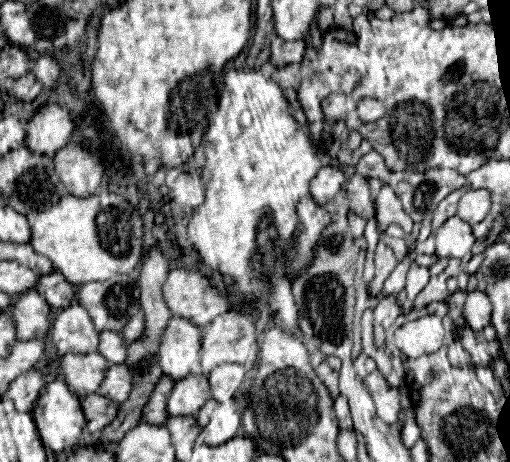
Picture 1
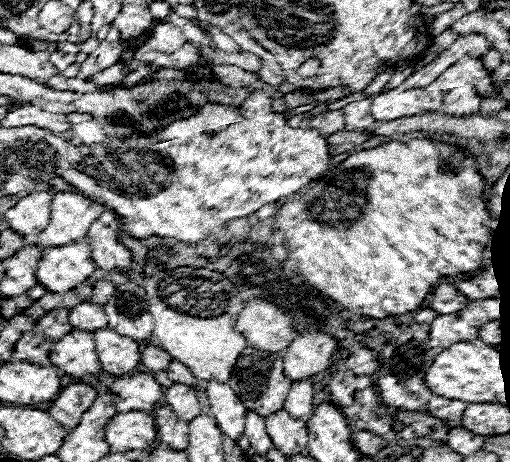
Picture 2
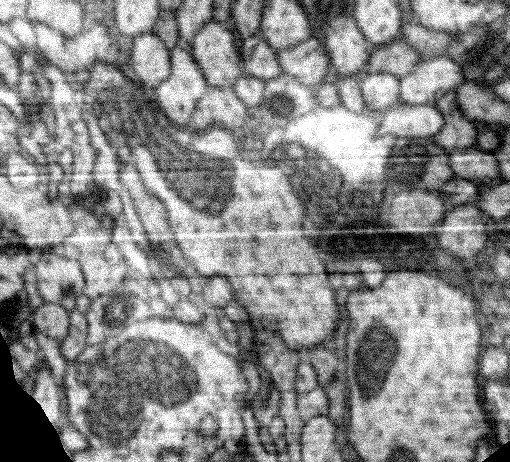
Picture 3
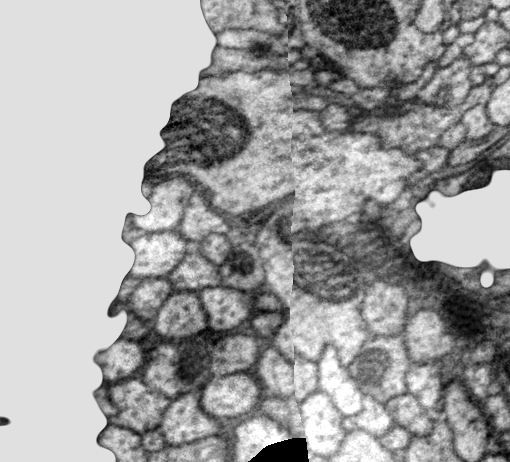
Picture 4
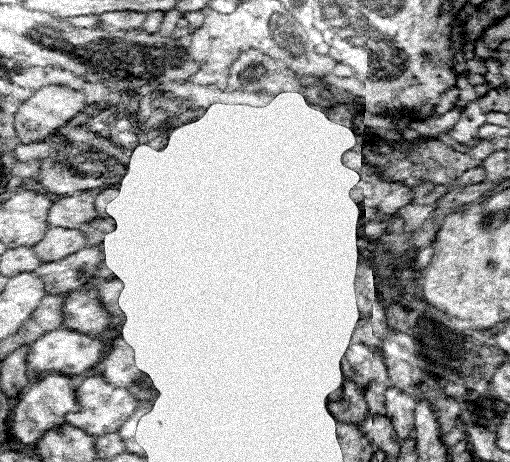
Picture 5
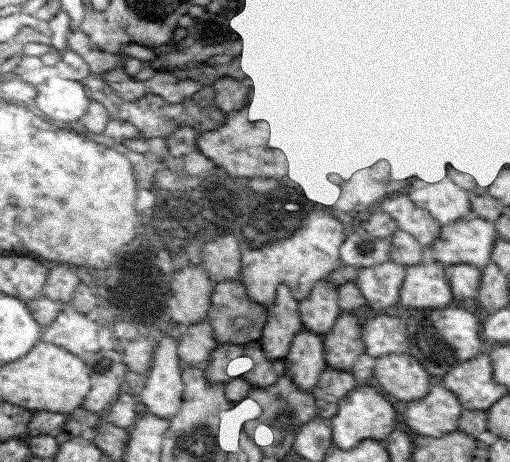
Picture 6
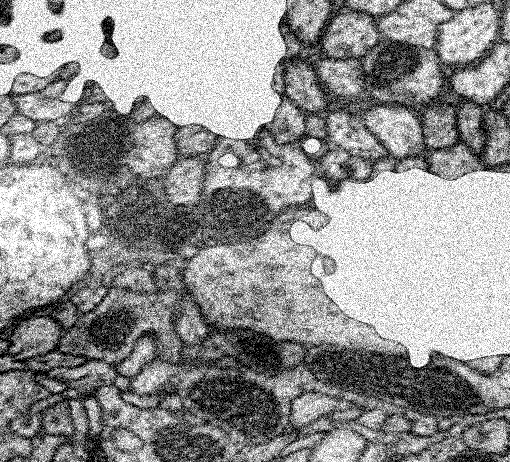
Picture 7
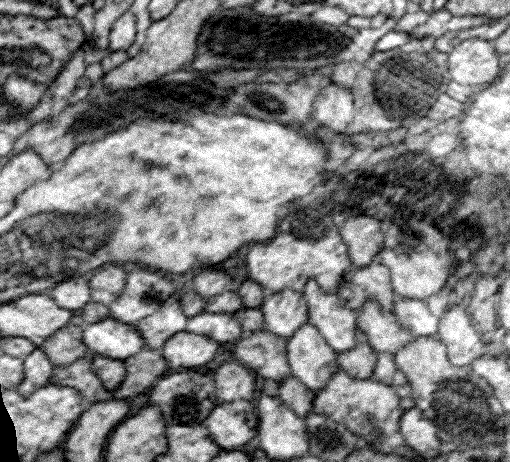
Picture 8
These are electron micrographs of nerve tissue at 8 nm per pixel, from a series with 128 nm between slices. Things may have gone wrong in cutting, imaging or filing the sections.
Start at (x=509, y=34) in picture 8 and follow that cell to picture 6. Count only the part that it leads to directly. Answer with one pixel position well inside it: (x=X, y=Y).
(x=14, y=89)

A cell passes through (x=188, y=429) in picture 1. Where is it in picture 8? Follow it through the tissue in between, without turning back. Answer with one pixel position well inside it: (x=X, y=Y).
(x=65, y=347)

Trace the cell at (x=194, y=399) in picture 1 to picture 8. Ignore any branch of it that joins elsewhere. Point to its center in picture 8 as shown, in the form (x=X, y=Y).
(x=78, y=375)

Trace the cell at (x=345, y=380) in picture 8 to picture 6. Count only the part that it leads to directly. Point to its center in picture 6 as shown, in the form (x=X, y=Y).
(x=273, y=415)

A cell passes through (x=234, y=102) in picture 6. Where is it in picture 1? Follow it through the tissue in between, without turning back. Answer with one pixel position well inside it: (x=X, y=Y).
(x=324, y=183)

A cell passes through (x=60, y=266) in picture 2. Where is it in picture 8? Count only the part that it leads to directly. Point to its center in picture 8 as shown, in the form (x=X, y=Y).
(x=106, y=338)

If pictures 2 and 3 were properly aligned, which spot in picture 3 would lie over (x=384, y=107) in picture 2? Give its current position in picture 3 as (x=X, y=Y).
(x=319, y=429)

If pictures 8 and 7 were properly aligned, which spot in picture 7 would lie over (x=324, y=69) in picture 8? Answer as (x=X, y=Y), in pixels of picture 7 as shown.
(x=192, y=363)

